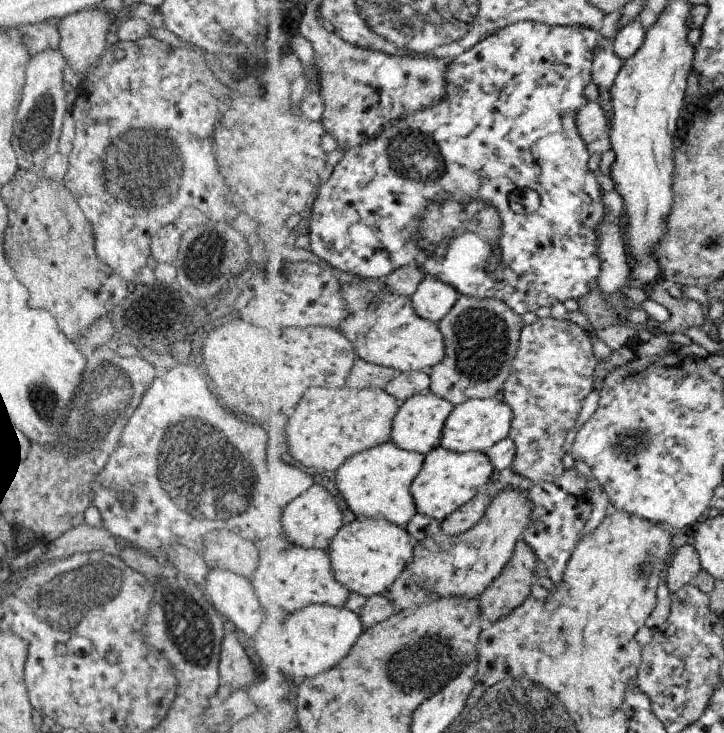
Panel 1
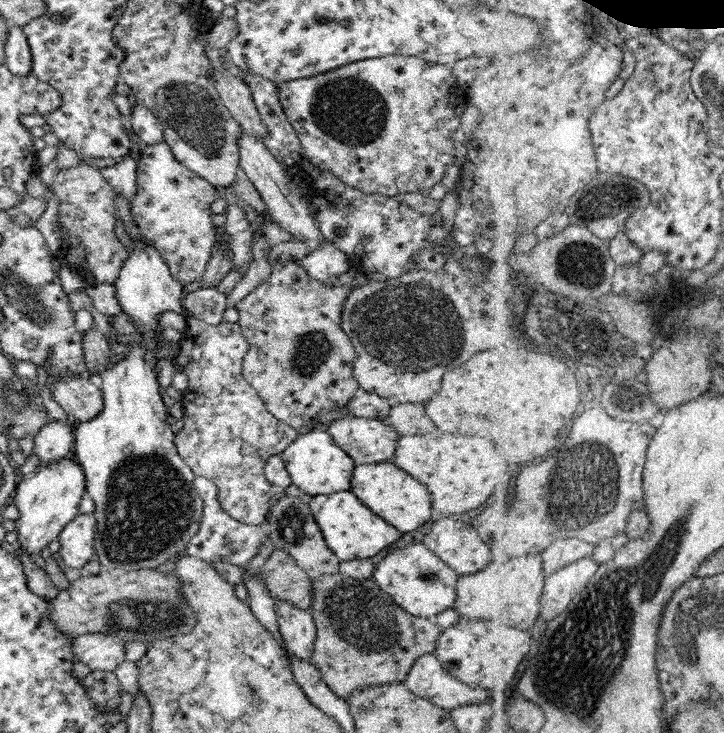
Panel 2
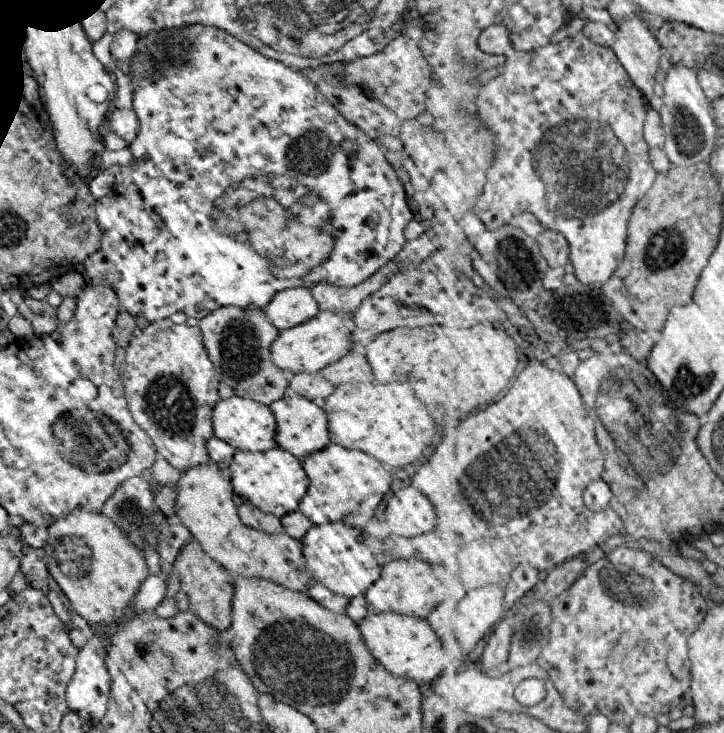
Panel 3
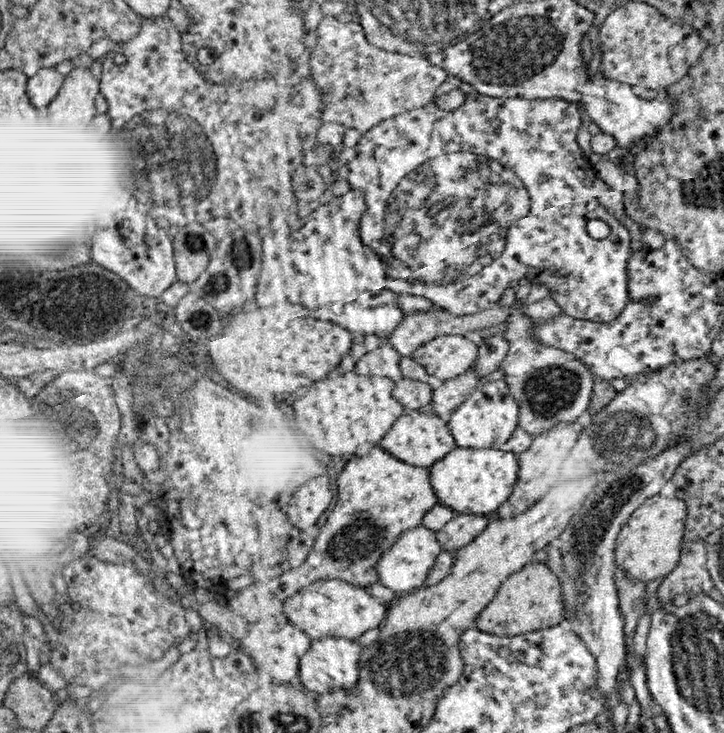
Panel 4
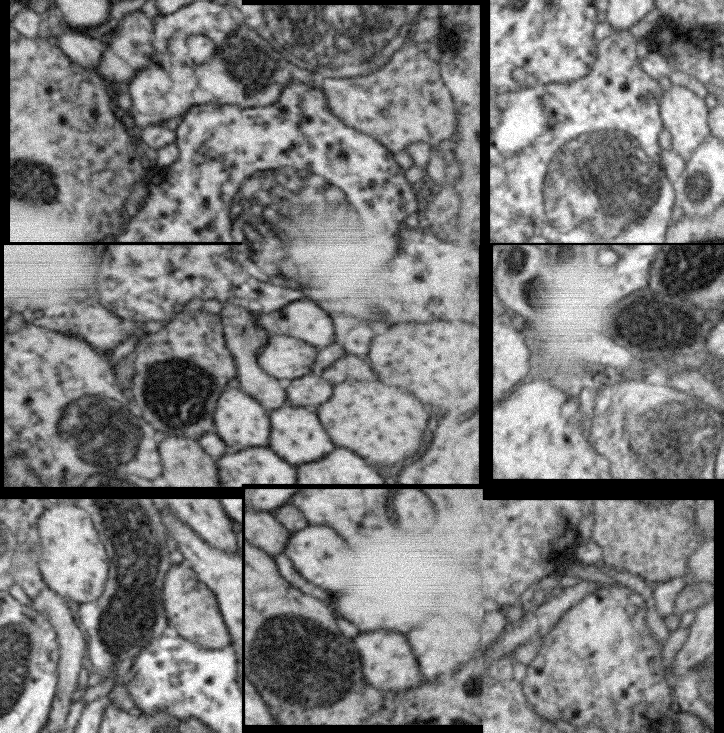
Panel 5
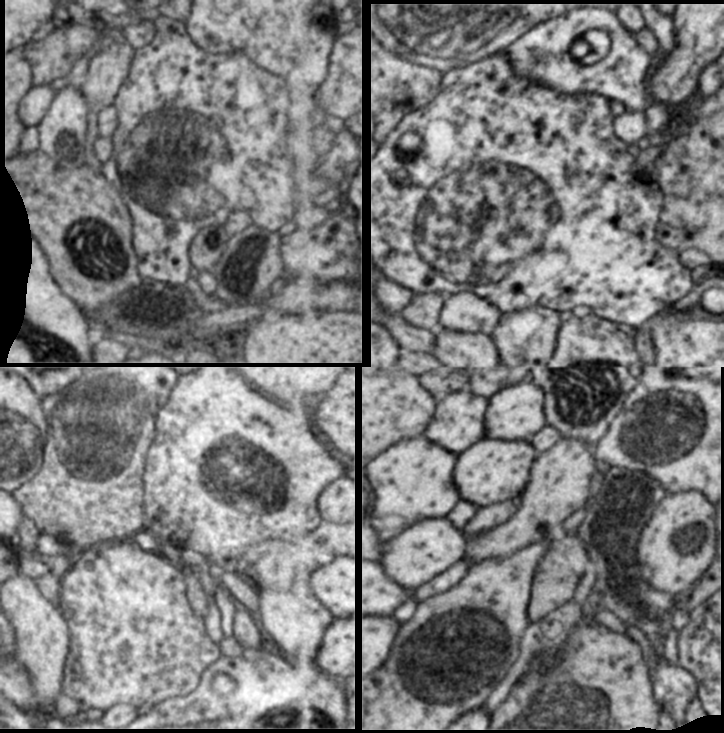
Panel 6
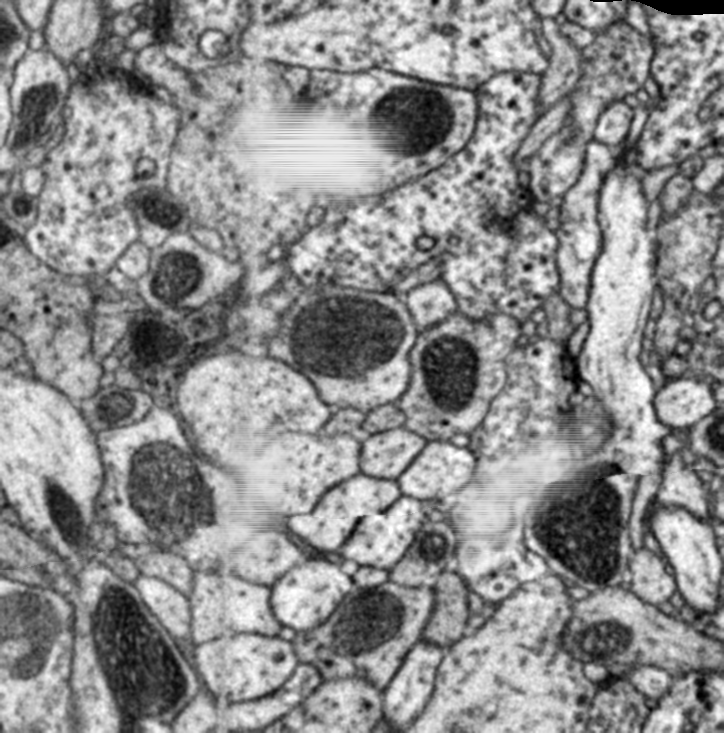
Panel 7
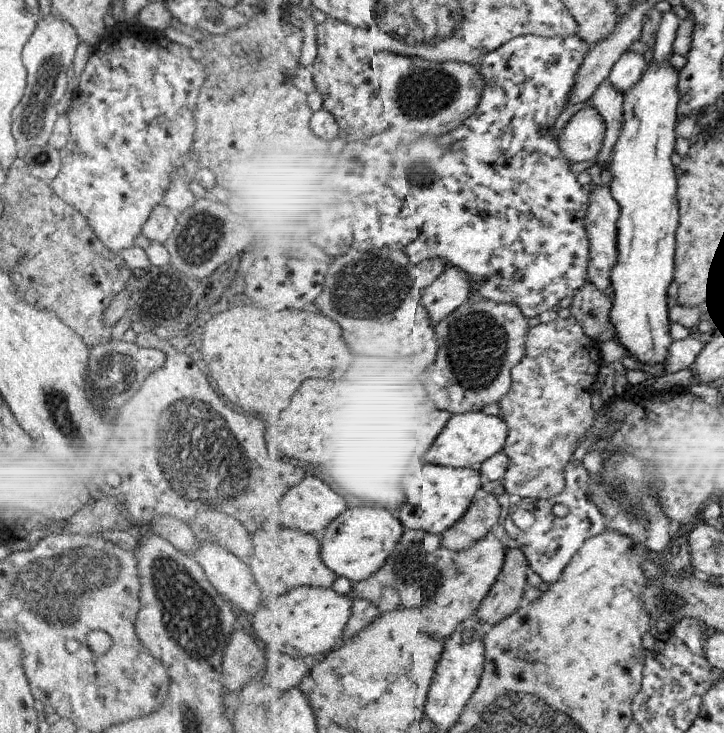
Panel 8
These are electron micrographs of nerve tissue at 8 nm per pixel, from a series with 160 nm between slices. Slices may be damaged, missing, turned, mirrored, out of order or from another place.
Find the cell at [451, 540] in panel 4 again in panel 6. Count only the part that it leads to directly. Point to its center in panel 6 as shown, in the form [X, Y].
[487, 517]

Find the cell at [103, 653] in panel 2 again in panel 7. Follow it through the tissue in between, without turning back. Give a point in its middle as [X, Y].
[653, 683]

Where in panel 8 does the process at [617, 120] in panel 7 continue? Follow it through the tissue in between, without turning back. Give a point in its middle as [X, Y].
[627, 72]

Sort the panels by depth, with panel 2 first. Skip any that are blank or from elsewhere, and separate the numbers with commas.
2, 7, 8, 1, 3, 6, 5, 4

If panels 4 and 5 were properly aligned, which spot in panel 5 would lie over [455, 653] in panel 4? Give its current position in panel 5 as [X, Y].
[258, 648]

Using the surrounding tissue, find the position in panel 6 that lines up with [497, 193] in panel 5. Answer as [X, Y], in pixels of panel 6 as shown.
[284, 173]

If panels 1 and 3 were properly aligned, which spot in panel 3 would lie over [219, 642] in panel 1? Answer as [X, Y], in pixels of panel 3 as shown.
[504, 642]

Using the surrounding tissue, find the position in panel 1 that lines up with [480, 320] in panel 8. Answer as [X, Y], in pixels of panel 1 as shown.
[479, 308]

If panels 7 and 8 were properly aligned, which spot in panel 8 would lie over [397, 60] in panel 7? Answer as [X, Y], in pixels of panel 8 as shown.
[413, 33]

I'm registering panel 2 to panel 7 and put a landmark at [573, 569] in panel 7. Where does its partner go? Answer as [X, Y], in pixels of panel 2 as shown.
[152, 549]

